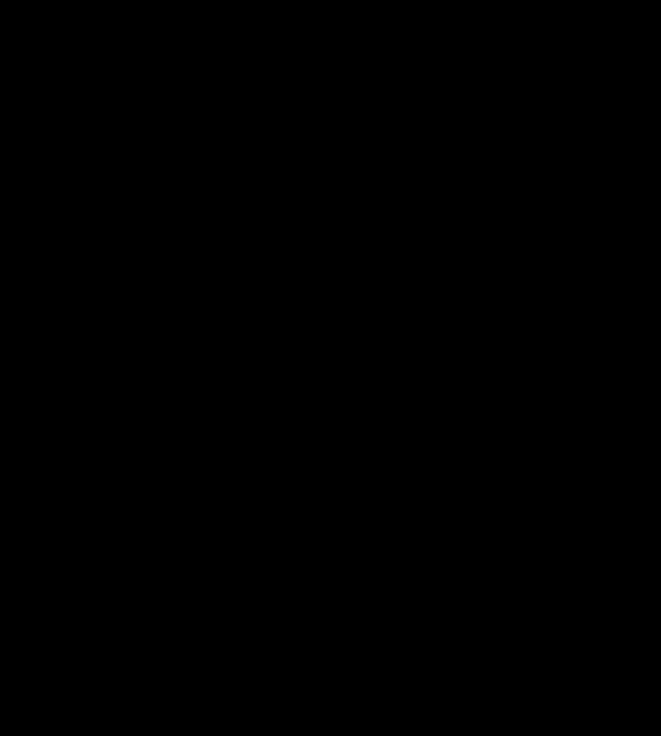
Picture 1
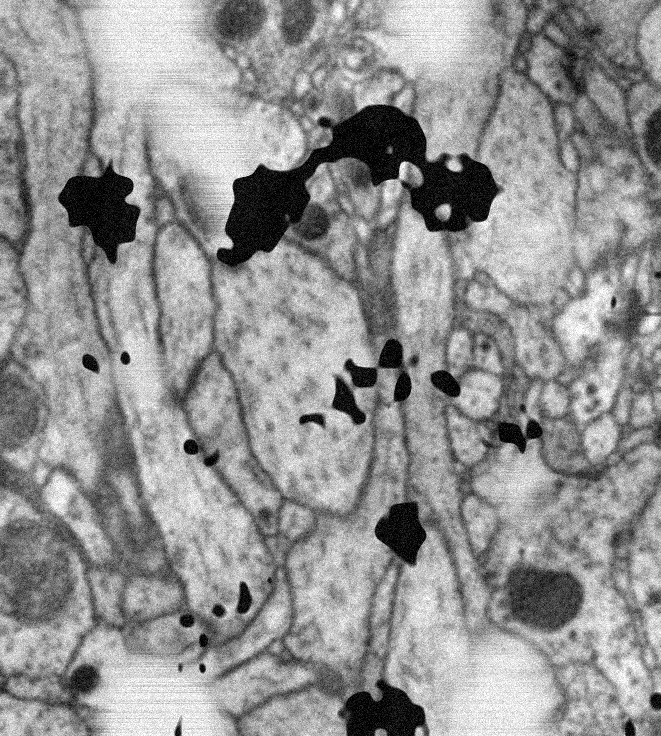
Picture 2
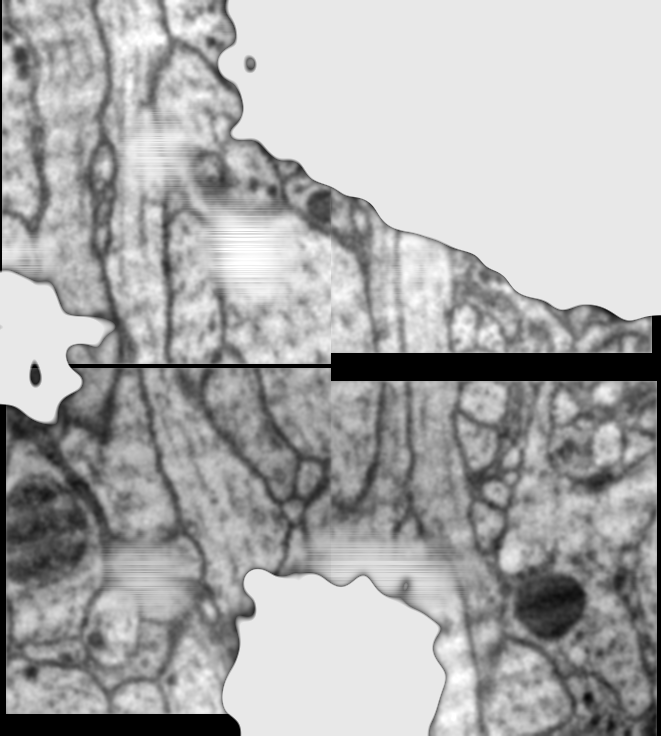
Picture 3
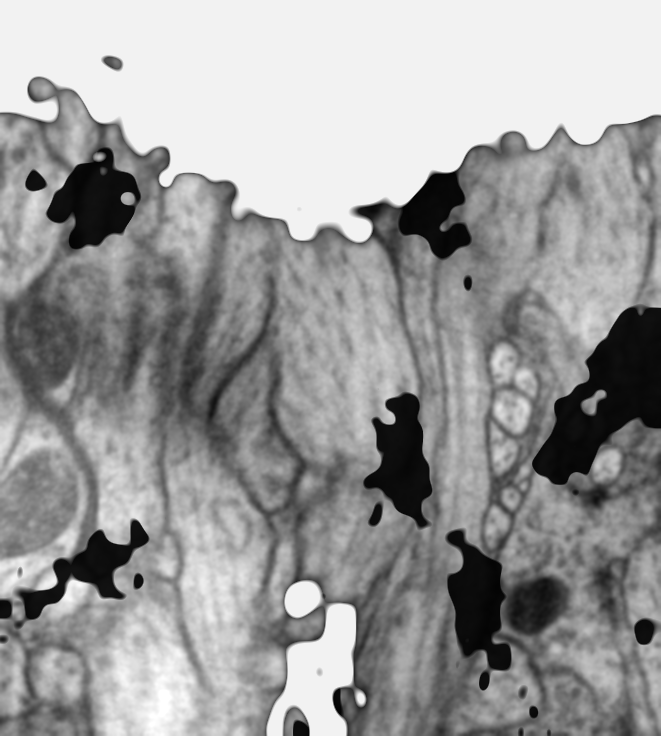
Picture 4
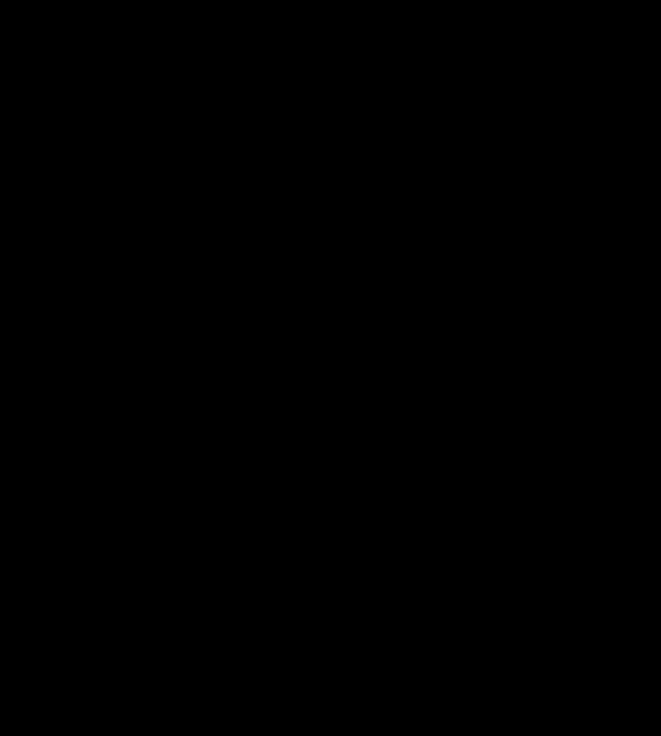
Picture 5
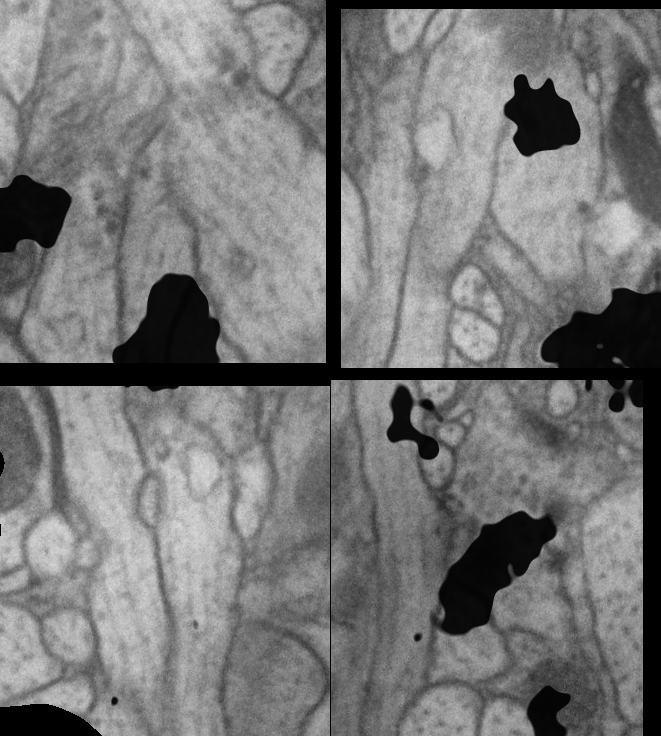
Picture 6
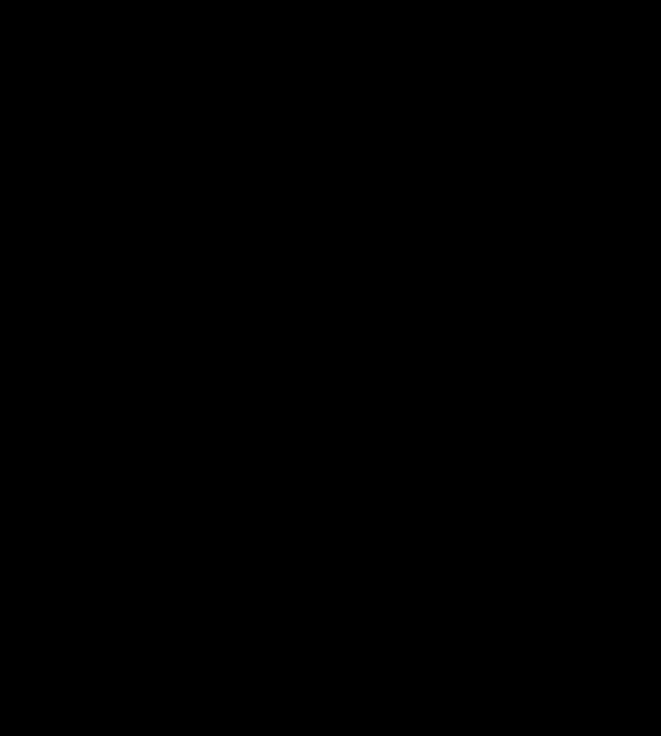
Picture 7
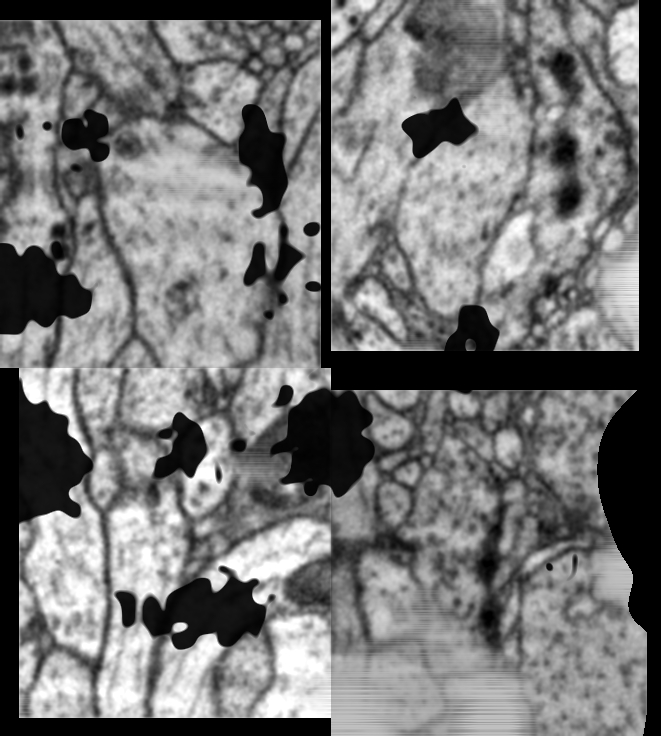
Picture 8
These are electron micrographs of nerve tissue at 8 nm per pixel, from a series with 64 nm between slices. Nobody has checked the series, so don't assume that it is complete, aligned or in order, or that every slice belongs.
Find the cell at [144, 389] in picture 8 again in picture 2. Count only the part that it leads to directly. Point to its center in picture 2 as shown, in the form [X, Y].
[213, 406]

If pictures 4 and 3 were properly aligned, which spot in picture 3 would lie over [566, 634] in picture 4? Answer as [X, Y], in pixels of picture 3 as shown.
[585, 638]

